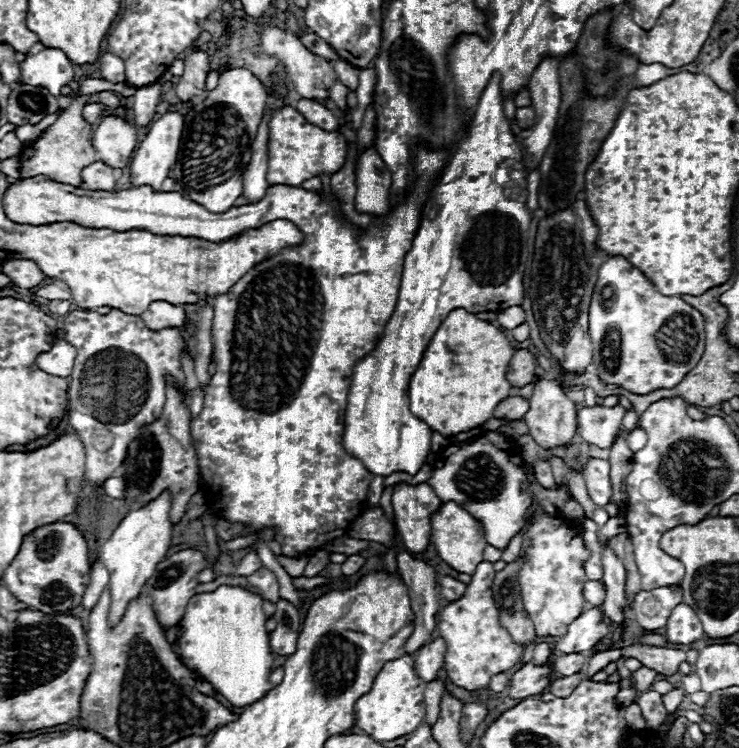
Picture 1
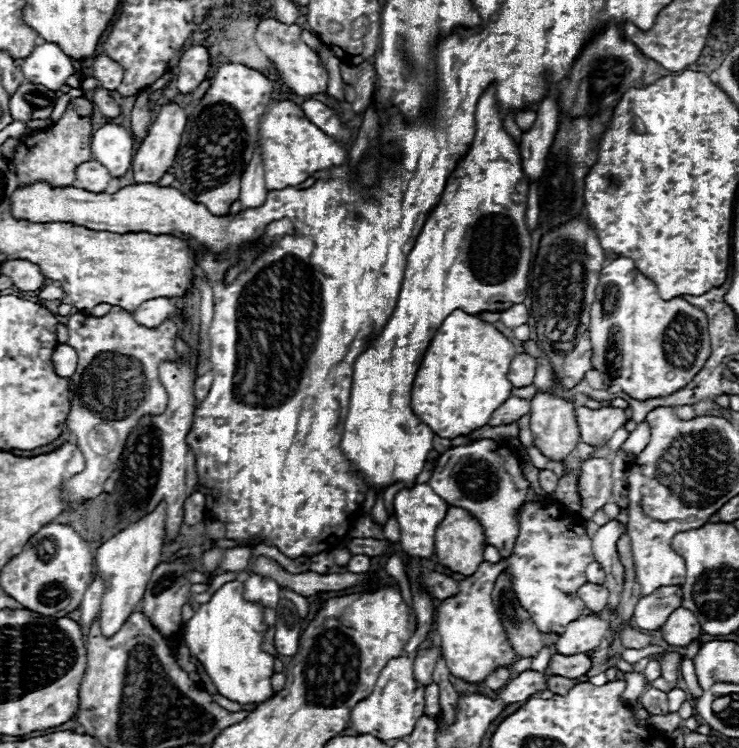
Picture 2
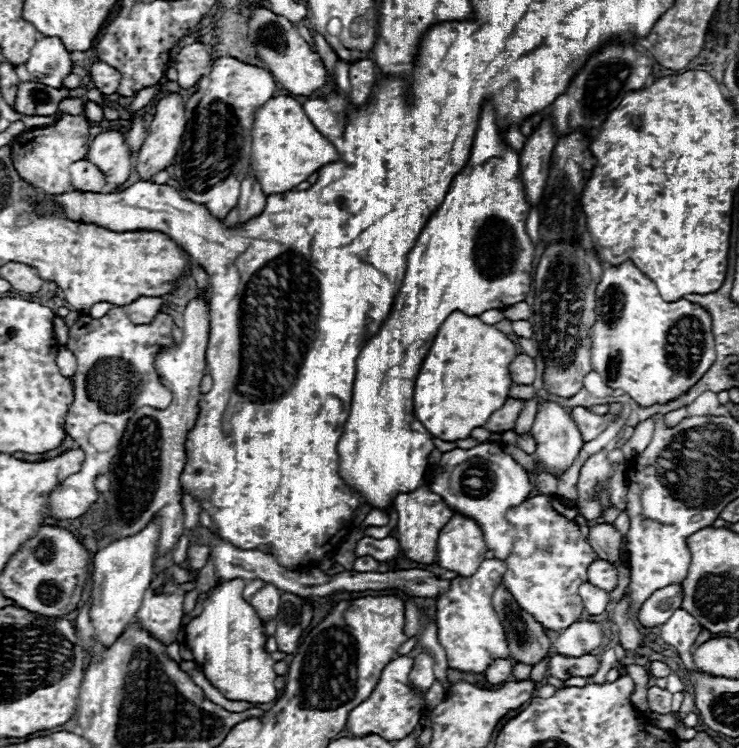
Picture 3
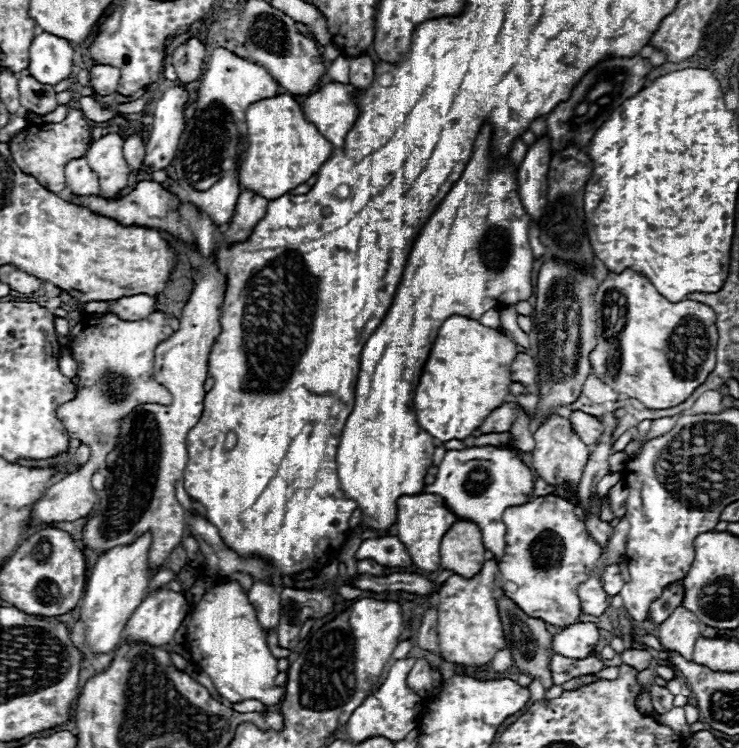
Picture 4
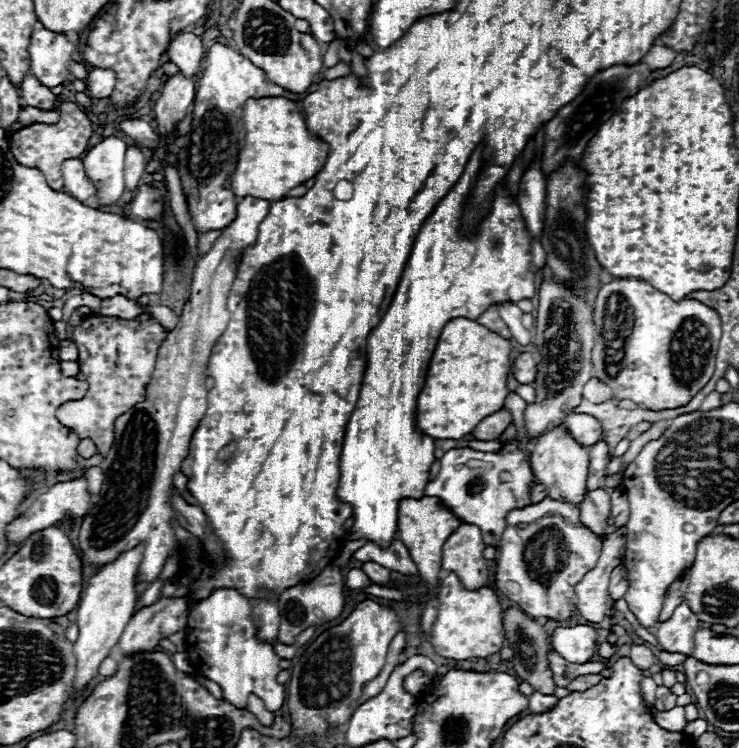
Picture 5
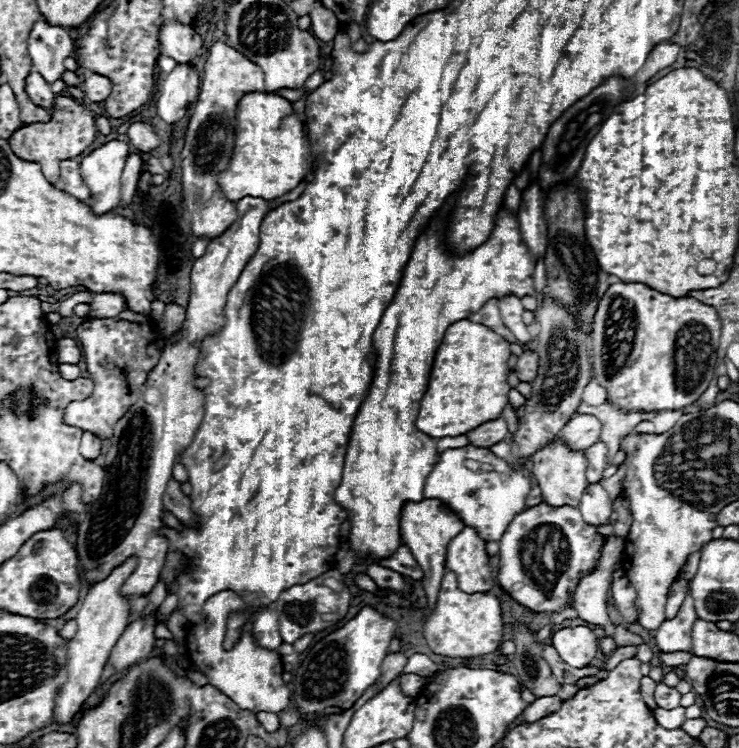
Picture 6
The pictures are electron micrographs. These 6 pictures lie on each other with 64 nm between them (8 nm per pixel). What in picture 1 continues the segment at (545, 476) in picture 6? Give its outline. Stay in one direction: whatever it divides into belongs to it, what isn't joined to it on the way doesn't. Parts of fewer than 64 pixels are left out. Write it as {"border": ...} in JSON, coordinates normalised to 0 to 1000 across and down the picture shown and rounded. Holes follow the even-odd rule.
{"border":[[[725,508],[723,527],[714,537],[717,537],[717,548],[706,556],[706,561],[717,572],[717,583],[725,588],[728,596],[755,599],[755,596],[774,594],[774,586],[779,583],[779,548],[782,545],[758,516],[752,516],[747,508]]]}

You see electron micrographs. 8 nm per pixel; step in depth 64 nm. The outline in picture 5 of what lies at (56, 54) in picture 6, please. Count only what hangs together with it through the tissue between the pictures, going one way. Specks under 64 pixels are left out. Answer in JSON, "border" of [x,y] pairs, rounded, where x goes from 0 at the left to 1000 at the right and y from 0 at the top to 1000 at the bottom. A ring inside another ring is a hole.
{"border":[[[51,37],[43,43],[38,72],[41,72],[41,96],[62,115],[73,118],[95,102],[92,80],[100,61],[89,45],[70,43],[65,37]]]}

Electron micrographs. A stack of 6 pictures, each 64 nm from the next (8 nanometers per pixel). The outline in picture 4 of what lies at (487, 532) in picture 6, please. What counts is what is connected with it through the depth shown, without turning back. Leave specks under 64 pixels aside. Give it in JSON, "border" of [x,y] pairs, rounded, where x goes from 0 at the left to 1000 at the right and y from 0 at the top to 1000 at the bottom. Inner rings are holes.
{"border":[[[655,596],[655,599],[631,599],[631,602],[606,602],[601,607],[601,615],[593,623],[593,634],[590,642],[585,647],[576,647],[576,658],[579,660],[593,660],[601,666],[601,674],[625,695],[641,698],[650,711],[652,711],[652,725],[655,730],[668,738],[671,746],[677,746],[682,741],[682,717],[685,717],[685,701],[679,698],[679,687],[685,679],[690,676],[701,676],[701,674],[712,674],[720,666],[720,652],[723,652],[723,636],[717,631],[717,626],[712,620],[706,620],[706,612],[701,610],[701,604],[679,596]]]}

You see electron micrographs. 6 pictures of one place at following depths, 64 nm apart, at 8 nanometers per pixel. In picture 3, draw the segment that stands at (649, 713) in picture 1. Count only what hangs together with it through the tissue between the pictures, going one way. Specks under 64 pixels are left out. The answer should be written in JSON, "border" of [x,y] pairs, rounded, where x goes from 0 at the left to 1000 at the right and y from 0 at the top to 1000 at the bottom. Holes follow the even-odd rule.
{"border":[[[882,917],[877,922],[877,944],[888,955],[907,955],[909,952],[909,928],[904,922]]]}

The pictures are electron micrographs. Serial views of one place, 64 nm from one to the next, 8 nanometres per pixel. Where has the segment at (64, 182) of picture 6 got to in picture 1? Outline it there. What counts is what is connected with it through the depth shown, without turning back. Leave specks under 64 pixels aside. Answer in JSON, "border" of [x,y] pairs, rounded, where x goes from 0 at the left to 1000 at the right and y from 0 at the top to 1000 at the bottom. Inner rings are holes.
{"border":[[[124,217],[116,225],[111,225],[111,249],[154,254],[154,249],[157,249],[154,227],[149,222],[143,222],[141,217]]]}

